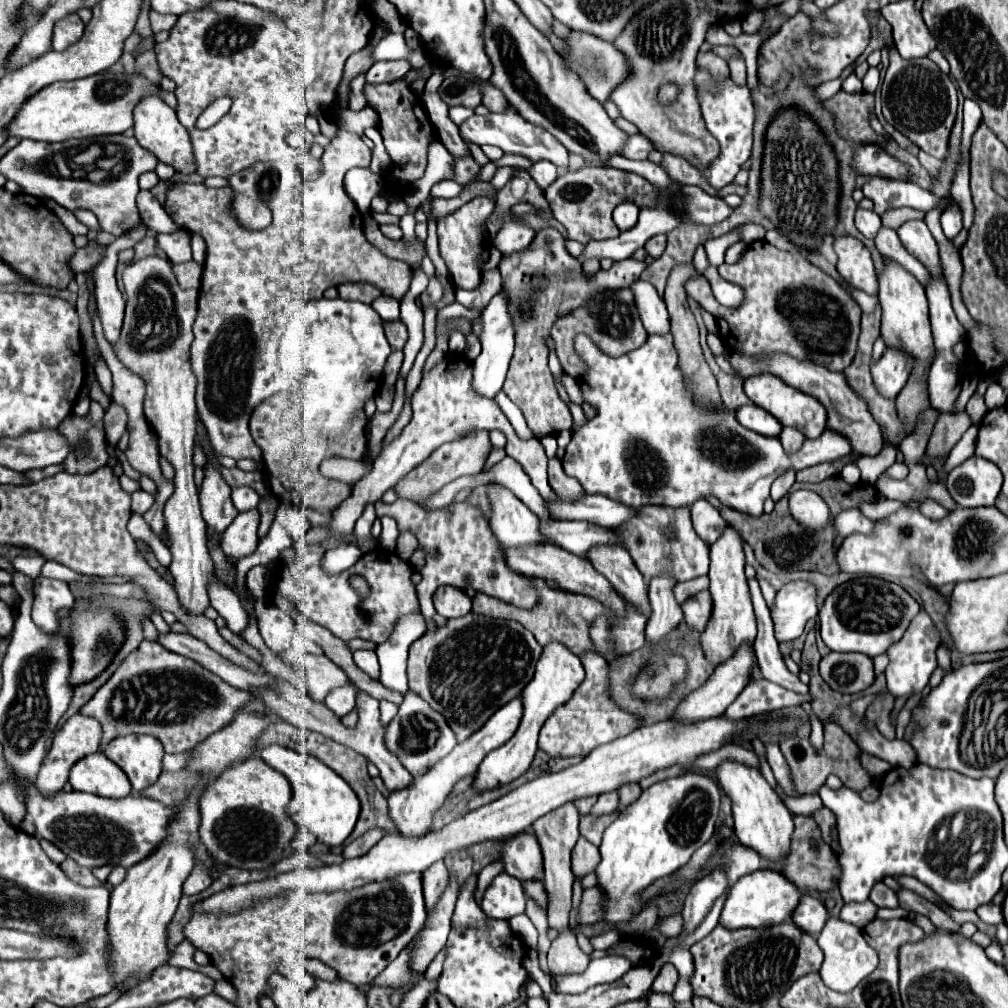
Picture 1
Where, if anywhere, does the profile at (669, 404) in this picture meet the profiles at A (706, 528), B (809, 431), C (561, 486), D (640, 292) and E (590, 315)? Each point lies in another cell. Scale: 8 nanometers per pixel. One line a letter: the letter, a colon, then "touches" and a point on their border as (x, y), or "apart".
A: touches (697, 499)
B: touches (817, 437)
C: touches (570, 475)
D: touches (659, 333)
E: touches (599, 349)

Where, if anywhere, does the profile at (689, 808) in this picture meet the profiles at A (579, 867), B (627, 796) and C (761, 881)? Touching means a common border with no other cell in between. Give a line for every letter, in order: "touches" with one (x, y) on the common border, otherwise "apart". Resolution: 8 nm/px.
A: touches (600, 858)
B: touches (631, 802)
C: apart

